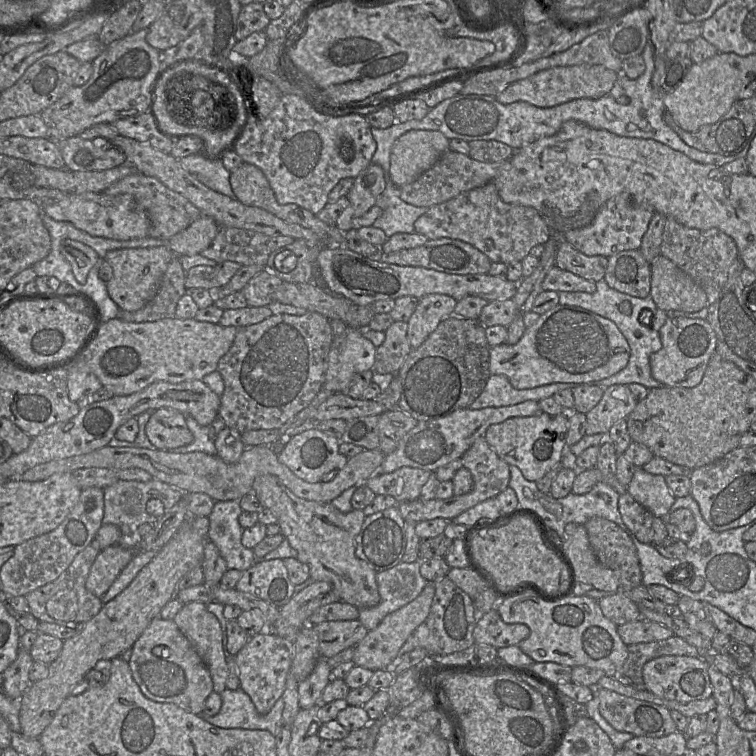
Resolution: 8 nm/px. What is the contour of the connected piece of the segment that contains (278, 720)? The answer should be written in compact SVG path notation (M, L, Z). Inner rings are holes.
M225 689L221 693L222 706L220 711L206 721L219 728L240 728L249 730L267 730L275 737L283 727L282 713L284 700L280 697L267 714L256 710L250 697L240 689Z

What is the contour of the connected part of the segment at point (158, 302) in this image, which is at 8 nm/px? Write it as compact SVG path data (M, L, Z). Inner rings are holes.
M173 256L151 300L137 311L120 310L117 318L133 323L175 318L177 302L186 293L185 278L179 257Z

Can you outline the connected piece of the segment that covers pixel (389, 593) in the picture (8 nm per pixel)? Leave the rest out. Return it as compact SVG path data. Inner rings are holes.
M419 561L399 563L389 569L378 571L376 581L380 595L380 602L374 607L359 610L358 620L368 631L374 630L388 614L399 610L413 601L428 583L420 574Z

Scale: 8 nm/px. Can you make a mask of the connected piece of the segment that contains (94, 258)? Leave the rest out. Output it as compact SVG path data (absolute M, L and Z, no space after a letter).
M72 239L61 243L61 254L71 264L73 274L80 284L87 280L88 273L98 261L98 253L90 246Z

